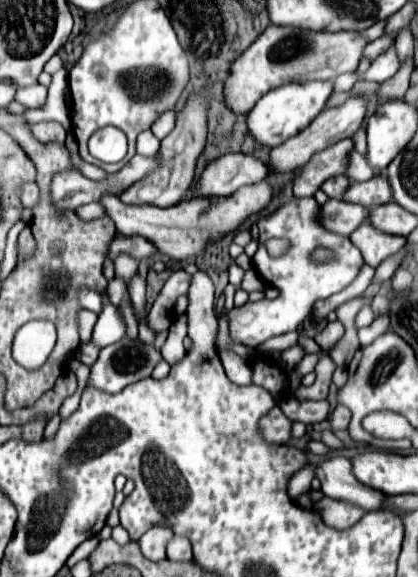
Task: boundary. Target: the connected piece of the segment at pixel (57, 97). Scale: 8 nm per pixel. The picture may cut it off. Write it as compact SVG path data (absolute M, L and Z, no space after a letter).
M61 69L52 75L48 88L47 104L45 108L31 108L23 116L25 120L31 120L31 124L37 124L41 120L57 120L65 126L65 130L71 128L70 110L65 106L63 97L64 89L68 85L68 71Z

